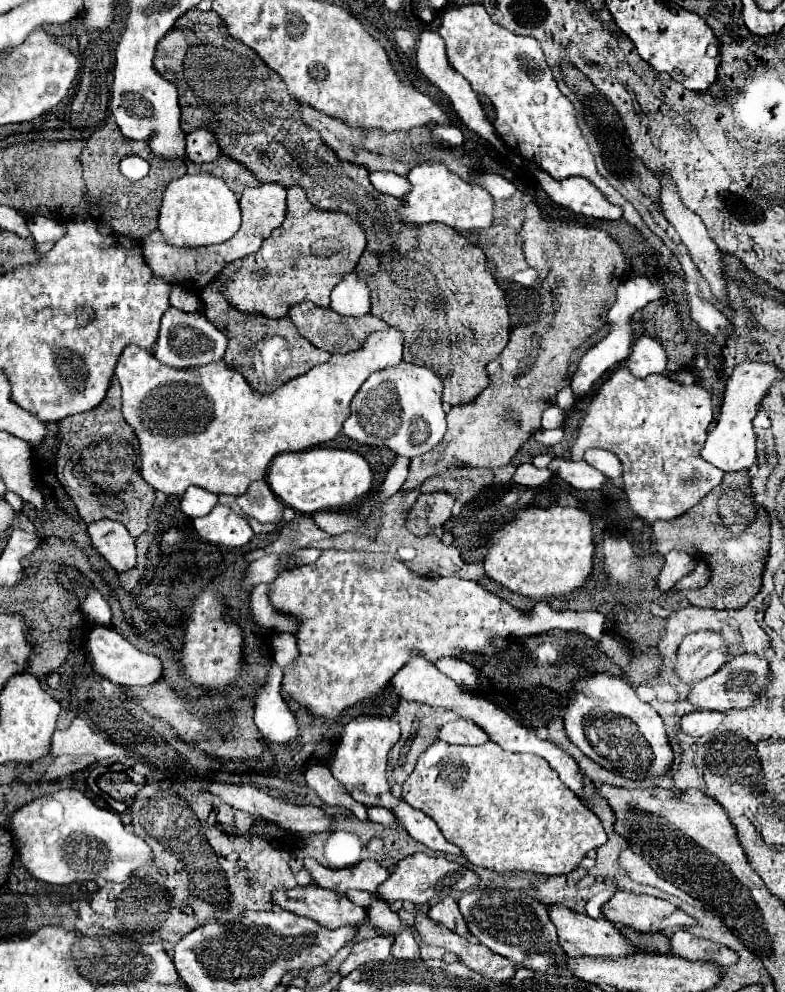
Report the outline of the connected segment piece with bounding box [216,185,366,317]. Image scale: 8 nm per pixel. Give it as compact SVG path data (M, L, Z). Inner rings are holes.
M298 185L288 189L288 213L284 223L270 233L268 239L264 239L260 251L256 255L248 255L244 259L238 259L230 263L216 279L222 279L226 283L224 295L226 299L244 313L264 313L266 317L286 317L288 309L302 301L312 301L318 307L330 305L330 291L334 285L352 271L358 265L358 259L366 247L366 233L360 229L360 223L348 217L342 211L320 211L316 209L304 189Z

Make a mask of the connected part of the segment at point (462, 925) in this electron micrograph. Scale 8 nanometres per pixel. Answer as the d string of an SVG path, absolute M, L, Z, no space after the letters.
M446 897L446 899L438 901L436 905L432 905L430 911L428 911L428 917L434 923L458 933L460 937L472 939L472 935L468 933L468 925L466 925L466 921L464 921L464 917L462 917L462 913L458 909L458 903L452 897Z

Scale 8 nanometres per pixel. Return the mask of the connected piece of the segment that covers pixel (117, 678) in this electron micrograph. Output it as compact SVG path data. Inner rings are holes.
M94 627L88 637L88 653L92 657L92 669L98 677L106 677L116 685L152 685L162 675L162 661L154 655L138 651L132 643L128 643L120 633L110 627Z

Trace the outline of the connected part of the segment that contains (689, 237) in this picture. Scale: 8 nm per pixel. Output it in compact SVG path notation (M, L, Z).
M660 173L658 177L660 177L660 183L662 183L662 187L660 187L660 207L662 207L664 217L674 225L674 229L676 229L678 235L682 237L682 243L688 247L694 265L698 267L698 271L702 273L702 277L710 283L712 293L718 297L718 301L720 301L722 305L728 305L728 299L726 299L726 281L724 281L724 271L722 271L722 259L720 259L722 253L720 253L720 249L718 249L716 243L710 239L708 229L706 229L706 225L702 223L702 219L682 203L682 199L680 199L680 195L678 195L678 189L676 189L674 181L670 179L670 175L668 175L668 173Z

